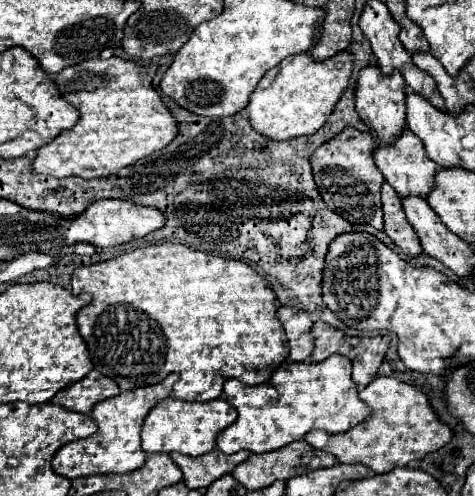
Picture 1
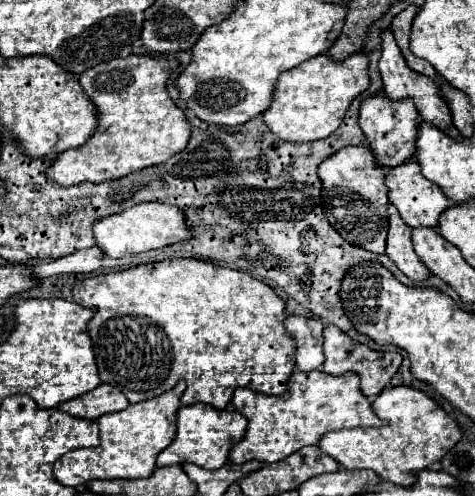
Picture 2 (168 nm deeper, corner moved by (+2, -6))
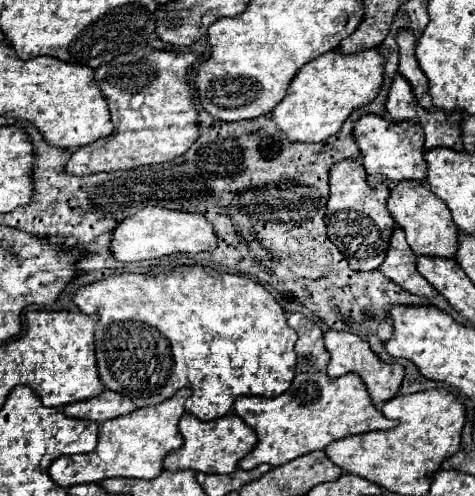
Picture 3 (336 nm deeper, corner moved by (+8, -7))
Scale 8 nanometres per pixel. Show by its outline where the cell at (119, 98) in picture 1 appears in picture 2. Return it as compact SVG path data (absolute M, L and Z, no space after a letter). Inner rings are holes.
M150 55L118 57L82 73L80 85L98 111L98 131L84 145L58 155L48 169L48 179L60 185L78 185L84 181L102 183L118 179L138 169L164 163L182 151L192 135L182 109L170 99L166 81L178 69L178 61L154 59Z

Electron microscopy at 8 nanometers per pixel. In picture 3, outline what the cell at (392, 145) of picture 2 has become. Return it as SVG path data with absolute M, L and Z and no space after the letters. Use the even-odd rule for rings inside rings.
M378 114L362 116L354 126L354 136L362 152L362 162L368 174L370 184L394 186L400 180L426 180L426 160L424 160L424 134L420 124L412 120L394 122Z

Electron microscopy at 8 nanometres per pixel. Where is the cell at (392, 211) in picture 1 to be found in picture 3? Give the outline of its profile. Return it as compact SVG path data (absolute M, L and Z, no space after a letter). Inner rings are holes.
M400 226L394 228L388 254L378 270L412 294L428 296L428 298L436 294L436 288L432 288L432 284L416 270L416 256L408 246L404 238L404 230Z

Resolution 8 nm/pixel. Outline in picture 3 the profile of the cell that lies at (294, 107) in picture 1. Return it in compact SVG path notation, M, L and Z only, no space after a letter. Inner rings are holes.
M374 48L350 56L330 50L298 70L286 96L270 112L270 120L288 136L288 140L322 142L342 128L352 110L376 98L382 86L382 72L382 56L378 56Z

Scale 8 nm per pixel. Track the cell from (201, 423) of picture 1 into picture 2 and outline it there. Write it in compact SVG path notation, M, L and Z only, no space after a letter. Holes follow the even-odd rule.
M194 403L180 407L178 411L178 431L176 439L158 455L158 465L184 465L184 463L194 463L202 469L218 469L228 461L230 447L234 443L242 441L246 433L246 417L238 411L228 411L228 409L214 409L204 403Z

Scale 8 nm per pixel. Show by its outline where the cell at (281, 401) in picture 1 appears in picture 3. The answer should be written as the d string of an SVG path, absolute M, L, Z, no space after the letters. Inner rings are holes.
M326 372L300 374L294 378L290 390L276 398L264 396L238 396L234 412L256 432L256 446L238 462L242 470L252 470L266 462L270 466L282 466L302 454L322 450L326 444L370 430L388 430L398 422L388 420L368 400L364 382L356 374L344 374L330 378Z

